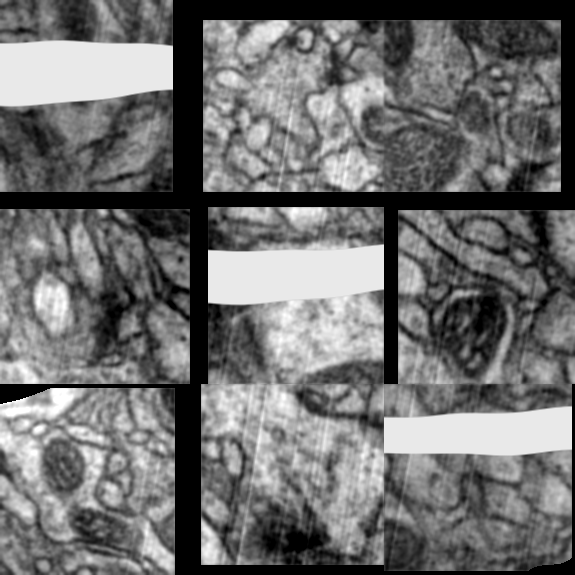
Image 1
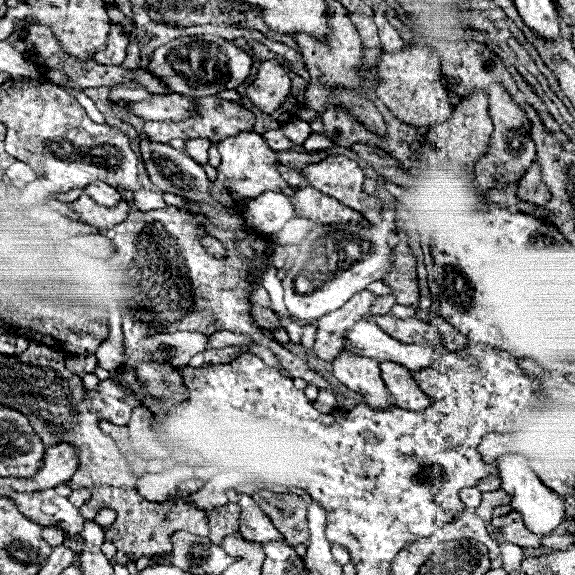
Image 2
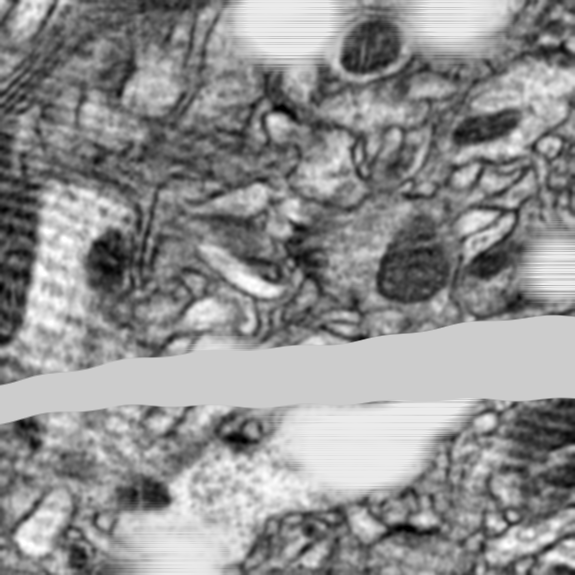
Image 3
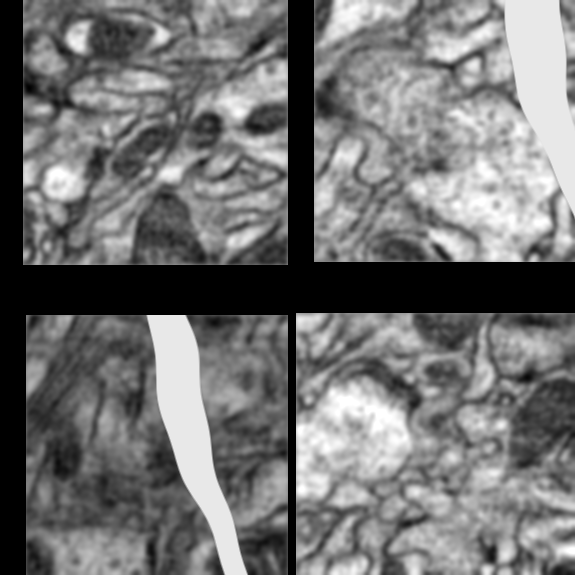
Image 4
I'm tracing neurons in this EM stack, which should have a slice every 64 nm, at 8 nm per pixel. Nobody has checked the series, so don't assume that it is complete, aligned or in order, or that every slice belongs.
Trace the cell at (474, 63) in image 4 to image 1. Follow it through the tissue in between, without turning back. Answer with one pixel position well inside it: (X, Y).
(219, 511)

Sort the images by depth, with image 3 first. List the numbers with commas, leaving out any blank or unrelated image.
3, 2, 4, 1

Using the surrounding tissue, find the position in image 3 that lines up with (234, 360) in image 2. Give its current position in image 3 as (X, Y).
(338, 335)

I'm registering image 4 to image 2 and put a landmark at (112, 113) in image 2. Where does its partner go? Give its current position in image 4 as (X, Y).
(208, 87)

